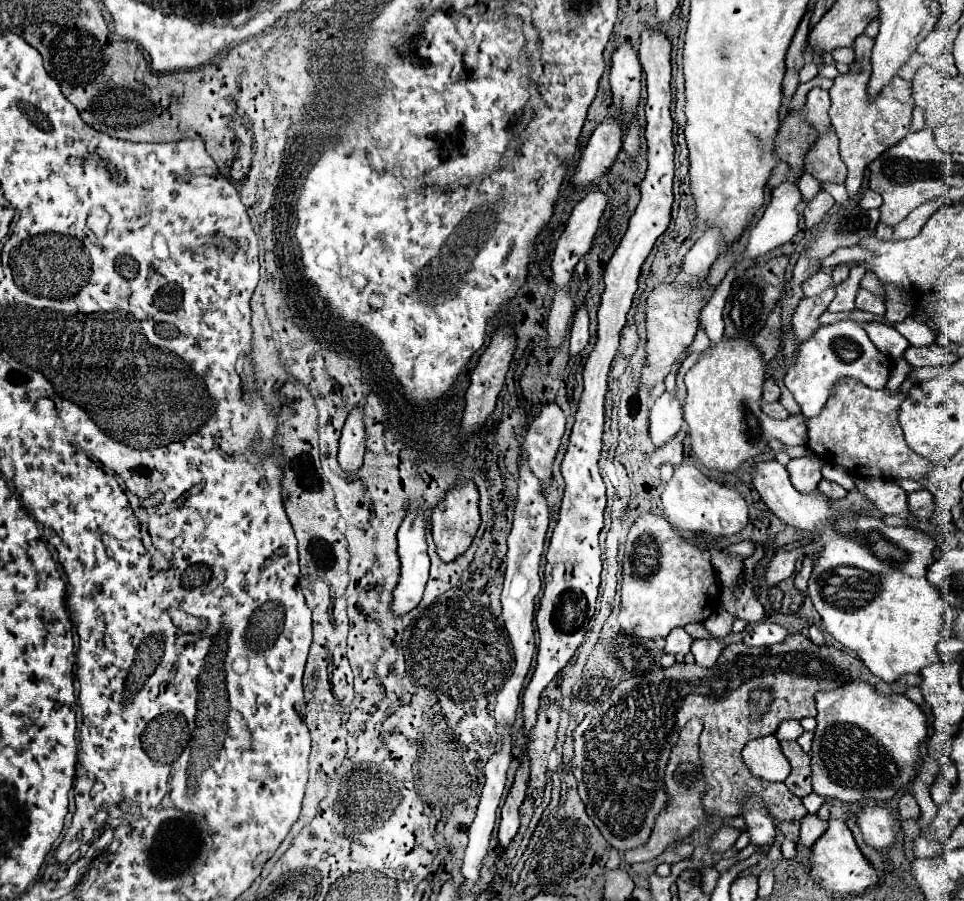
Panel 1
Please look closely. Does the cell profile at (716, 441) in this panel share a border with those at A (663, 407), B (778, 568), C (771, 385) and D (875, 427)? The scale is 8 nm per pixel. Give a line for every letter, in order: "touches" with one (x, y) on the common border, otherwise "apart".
A: touches (683, 415)
B: apart
C: touches (762, 389)
D: touches (806, 431)

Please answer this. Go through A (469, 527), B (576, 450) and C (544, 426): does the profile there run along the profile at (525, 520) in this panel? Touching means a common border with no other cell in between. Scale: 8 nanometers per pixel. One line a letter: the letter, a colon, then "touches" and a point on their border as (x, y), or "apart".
A: apart
B: touches (535, 617)
C: touches (532, 474)

